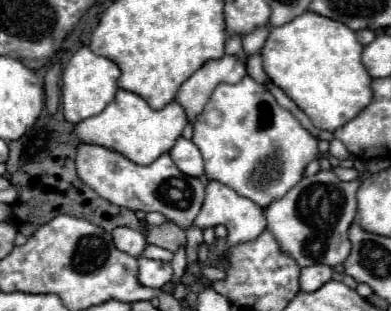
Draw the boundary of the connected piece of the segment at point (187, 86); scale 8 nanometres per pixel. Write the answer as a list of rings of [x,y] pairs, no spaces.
[[[223,55],[221,59],[205,63],[179,87],[175,101],[181,103],[181,107],[185,107],[185,113],[189,115],[189,123],[183,129],[185,139],[191,139],[193,119],[197,119],[197,115],[203,111],[217,83],[239,83],[243,75],[247,75],[245,65],[237,57]]]

